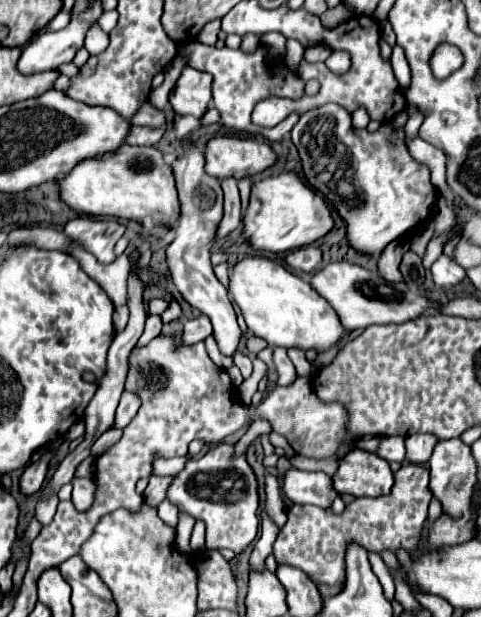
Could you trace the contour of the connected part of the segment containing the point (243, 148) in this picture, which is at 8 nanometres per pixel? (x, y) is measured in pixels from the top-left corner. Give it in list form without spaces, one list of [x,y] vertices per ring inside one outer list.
[[[214,137],[204,147],[206,173],[216,179],[246,175],[258,175],[260,171],[272,167],[278,155],[266,143],[256,143],[252,139],[238,137]]]

